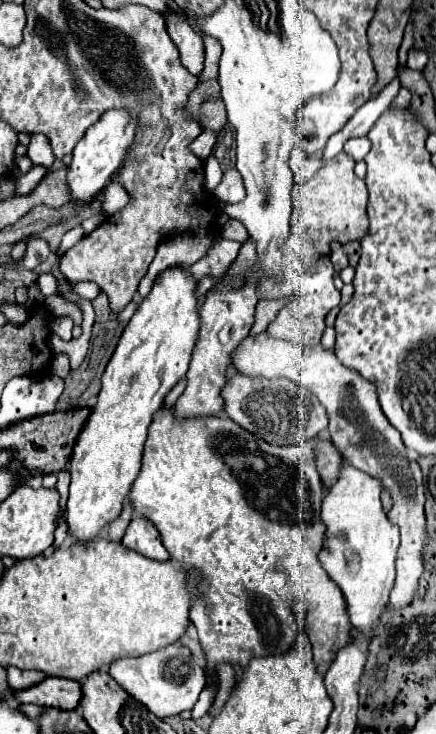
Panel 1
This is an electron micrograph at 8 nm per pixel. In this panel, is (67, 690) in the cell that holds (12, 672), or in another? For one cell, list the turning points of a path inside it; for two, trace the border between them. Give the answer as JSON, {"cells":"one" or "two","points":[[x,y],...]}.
{"cells":"two","points":[[12,690],[28,689],[33,685],[37,685],[38,682],[43,681],[43,679],[46,679],[46,676]]}

